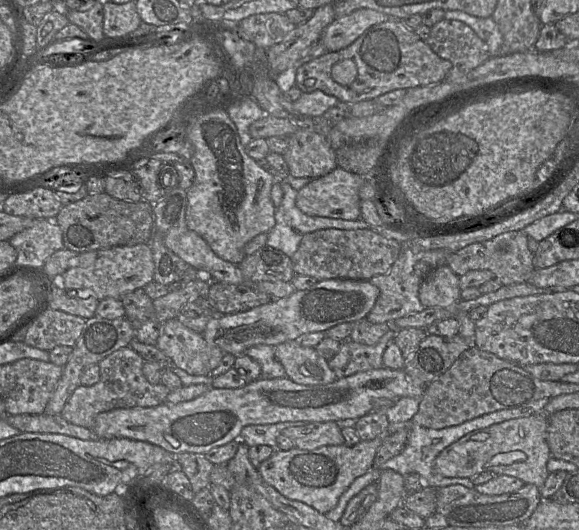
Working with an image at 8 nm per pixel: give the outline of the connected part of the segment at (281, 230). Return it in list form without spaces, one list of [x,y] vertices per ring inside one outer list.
[[[281,181],[280,184],[283,198],[275,211],[275,226],[267,233],[266,246],[278,249],[289,257],[296,252],[306,233],[327,228],[356,230],[370,227],[361,218],[343,220],[306,215],[296,206],[297,191],[285,181]]]

